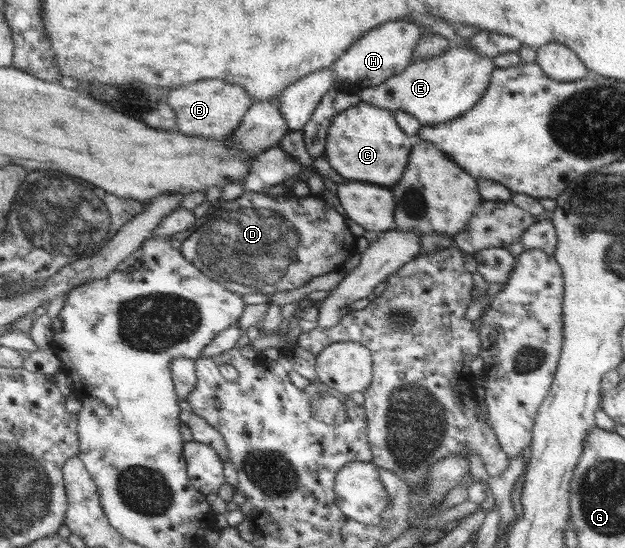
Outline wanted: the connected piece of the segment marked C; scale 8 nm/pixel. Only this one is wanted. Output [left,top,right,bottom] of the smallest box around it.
[324,101,416,187]

